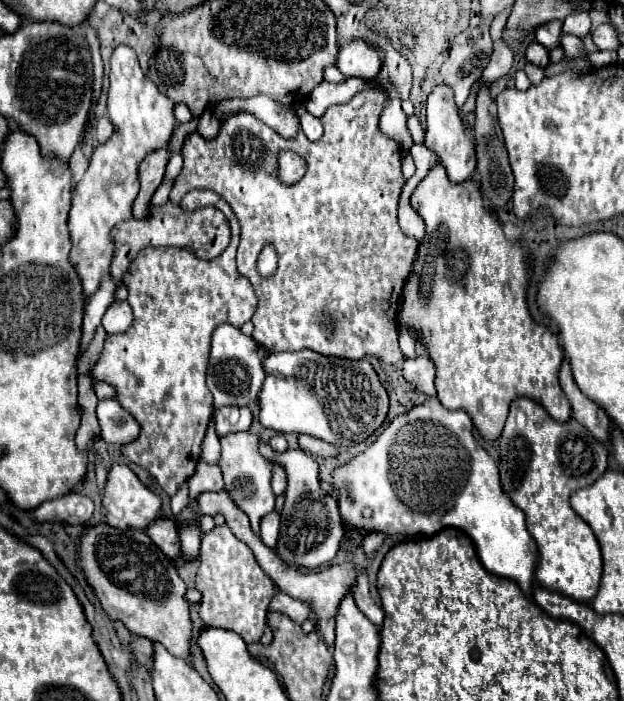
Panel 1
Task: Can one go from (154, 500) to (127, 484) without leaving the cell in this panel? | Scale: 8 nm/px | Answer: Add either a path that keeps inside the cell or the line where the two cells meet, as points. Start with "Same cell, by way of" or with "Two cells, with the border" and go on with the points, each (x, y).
Same cell, by way of (131, 491)

